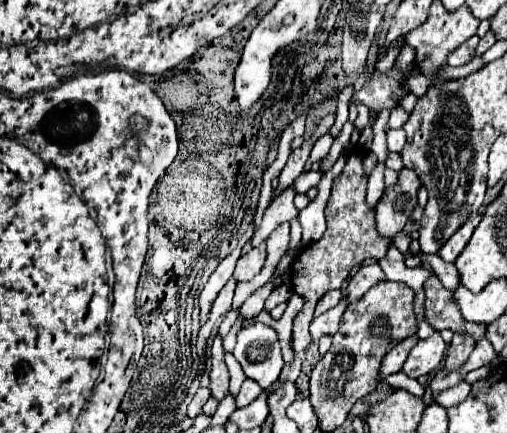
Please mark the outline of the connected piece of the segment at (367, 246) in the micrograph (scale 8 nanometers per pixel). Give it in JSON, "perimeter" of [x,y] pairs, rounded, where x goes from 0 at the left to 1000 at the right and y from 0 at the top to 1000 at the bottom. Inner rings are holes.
{"perimeter":[[[698,342],[686,356],[686,374],[667,411],[659,411],[655,448],[643,476],[643,513],[647,527],[639,545],[619,559],[619,568],[596,573],[596,582],[580,596],[576,610],[576,656],[580,670],[600,684],[600,711],[580,734],[580,771],[576,771],[576,804],[588,827],[600,822],[600,808],[615,790],[607,753],[615,744],[615,721],[623,711],[623,697],[651,670],[663,670],[675,661],[675,651],[690,637],[690,624],[710,610],[722,596],[750,600],[761,587],[761,573],[769,564],[765,550],[753,550],[742,536],[738,522],[738,480],[722,471],[722,425],[726,411],[714,393],[714,346]]]}

